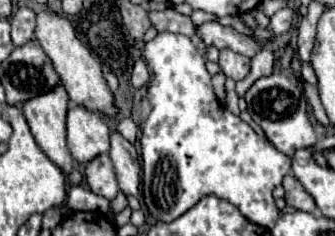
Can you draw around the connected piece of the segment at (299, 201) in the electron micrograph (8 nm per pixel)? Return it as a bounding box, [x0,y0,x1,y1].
[283,174,315,212]

